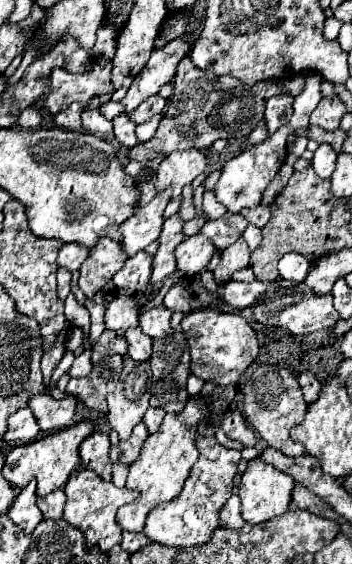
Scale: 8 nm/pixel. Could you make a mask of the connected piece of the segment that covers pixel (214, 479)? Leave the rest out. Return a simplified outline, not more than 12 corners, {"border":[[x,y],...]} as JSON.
{"border":[[200,422],[200,456],[182,494],[156,506],[144,534],[162,546],[208,542],[232,496],[240,450]]}

